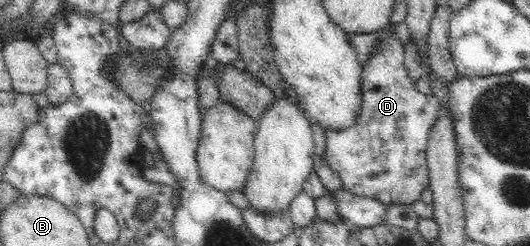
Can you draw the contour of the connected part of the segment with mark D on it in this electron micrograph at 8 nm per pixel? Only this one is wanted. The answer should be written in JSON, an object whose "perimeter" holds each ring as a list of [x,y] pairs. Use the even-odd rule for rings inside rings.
{"perimeter":[[[392,22],[384,24],[374,34],[379,34],[383,37],[383,40],[377,45],[377,50],[369,53],[369,56],[363,61],[363,73],[362,73],[362,109],[360,109],[360,117],[358,117],[357,125],[351,127],[351,129],[343,130],[342,132],[326,132],[326,150],[323,154],[326,164],[328,164],[337,174],[341,181],[341,189],[351,193],[352,195],[358,195],[362,197],[369,197],[380,200],[383,204],[411,204],[420,198],[421,192],[430,185],[430,174],[428,169],[428,162],[426,157],[426,147],[428,147],[428,141],[430,139],[430,133],[432,129],[437,125],[438,117],[440,117],[440,111],[442,111],[442,104],[440,100],[435,100],[429,95],[421,93],[416,88],[412,78],[408,76],[408,70],[404,65],[404,51],[405,45],[402,44],[402,40],[394,28]]]}

